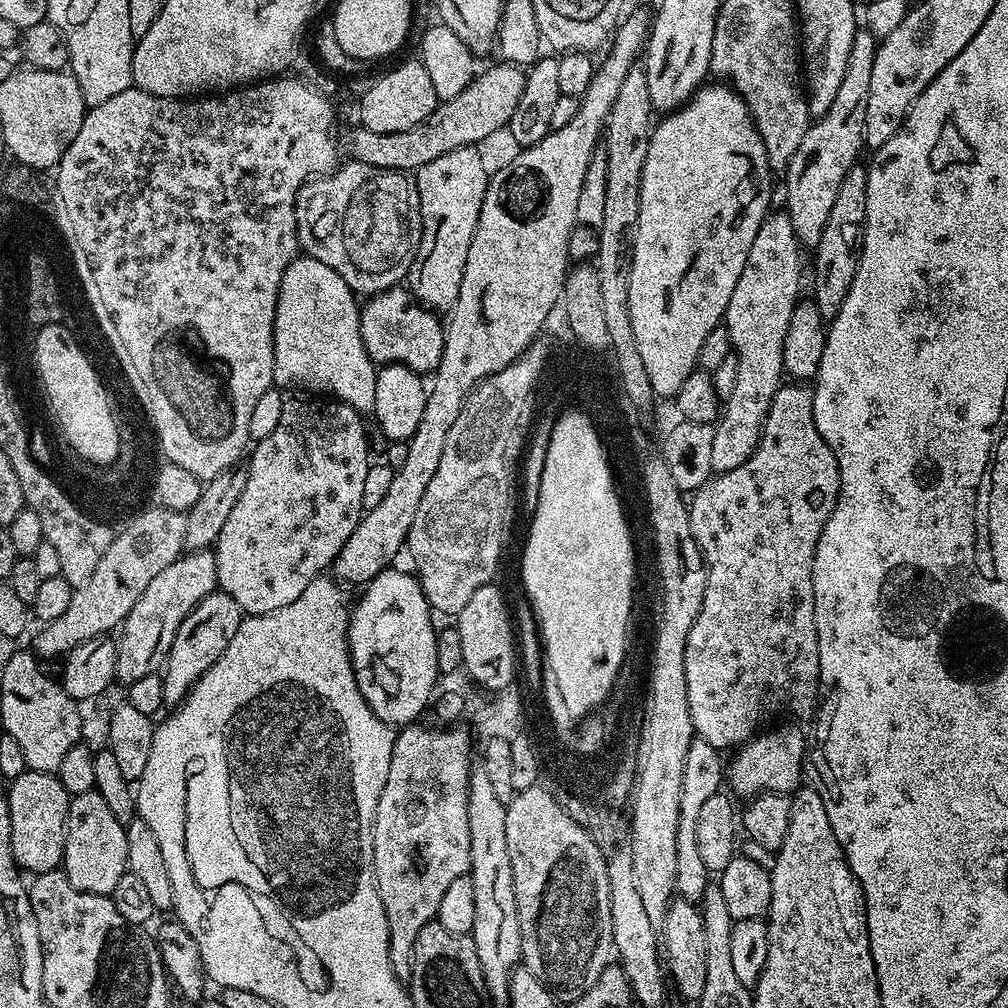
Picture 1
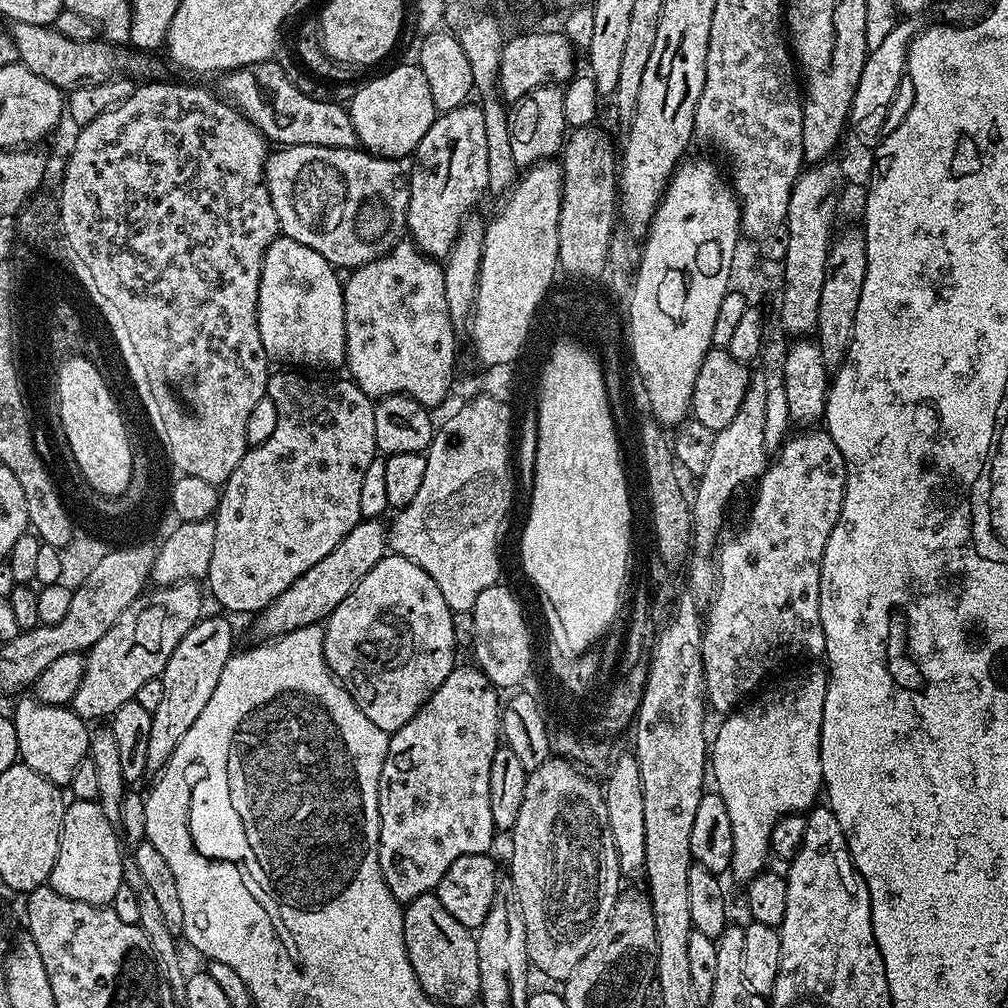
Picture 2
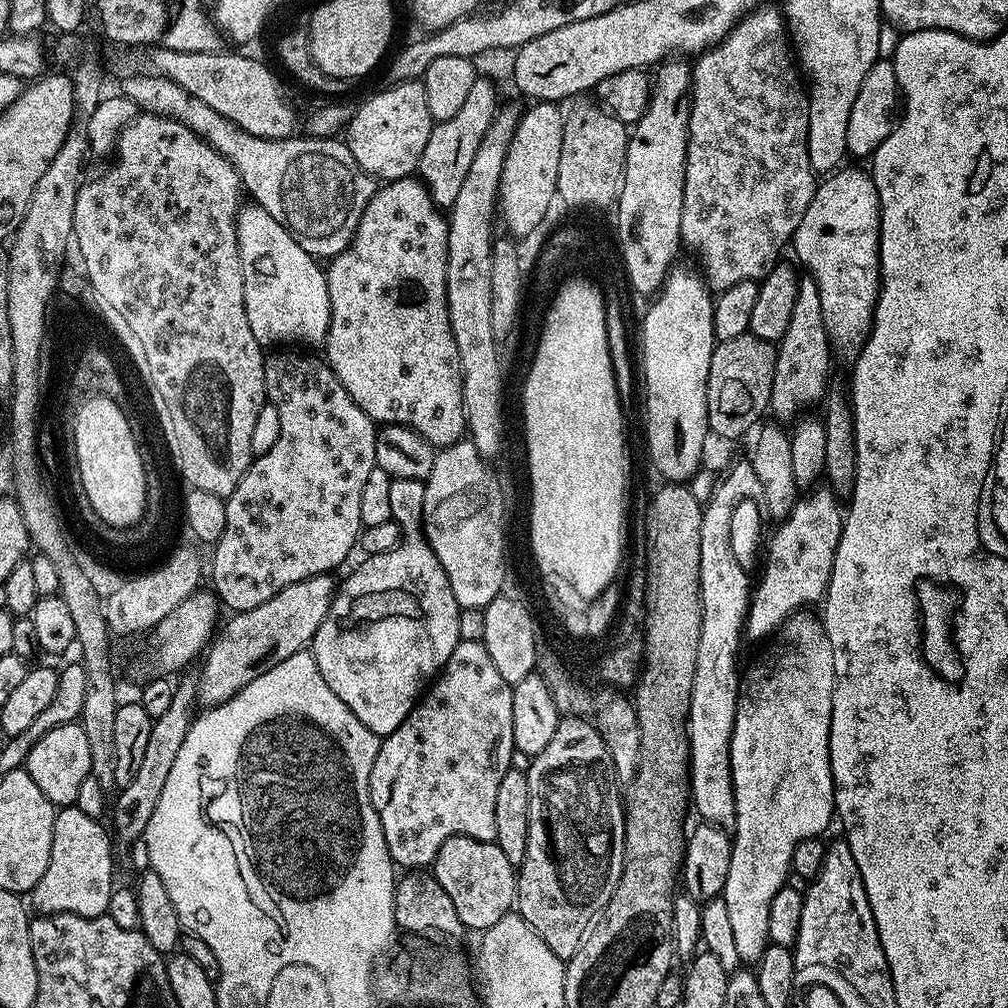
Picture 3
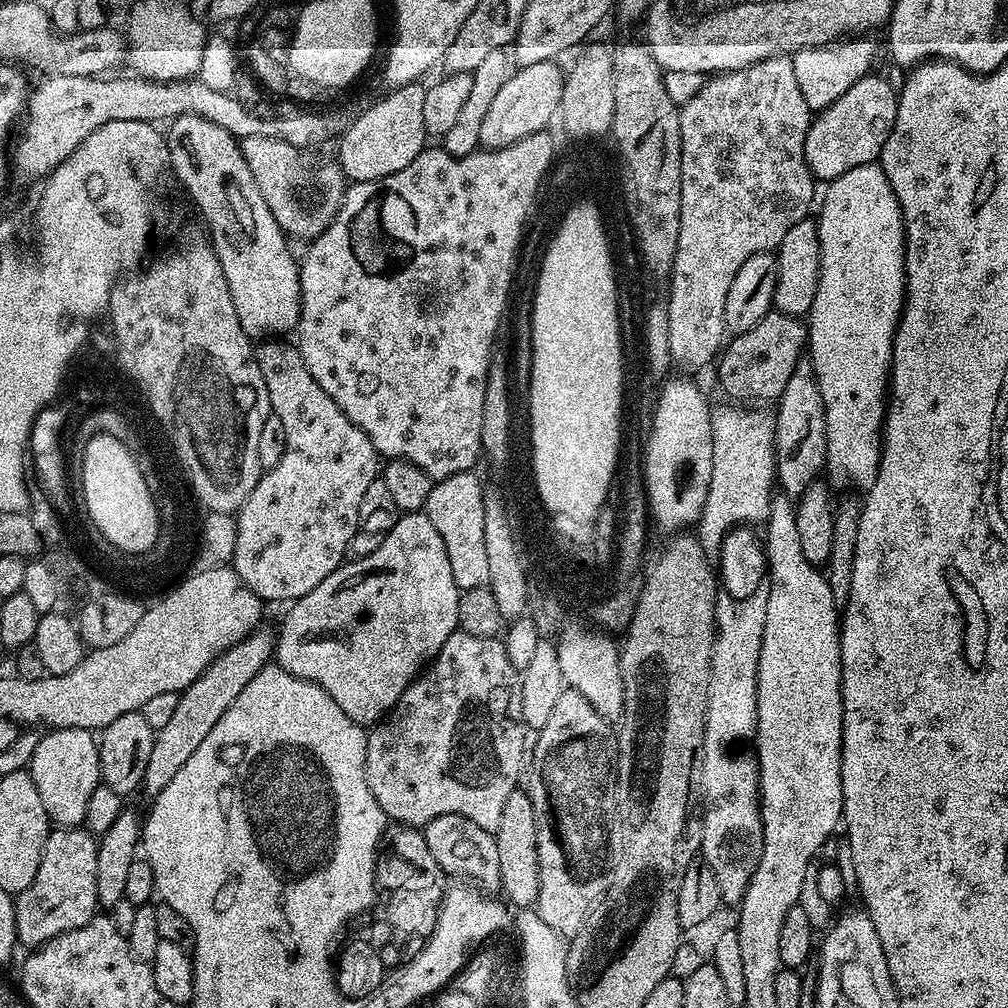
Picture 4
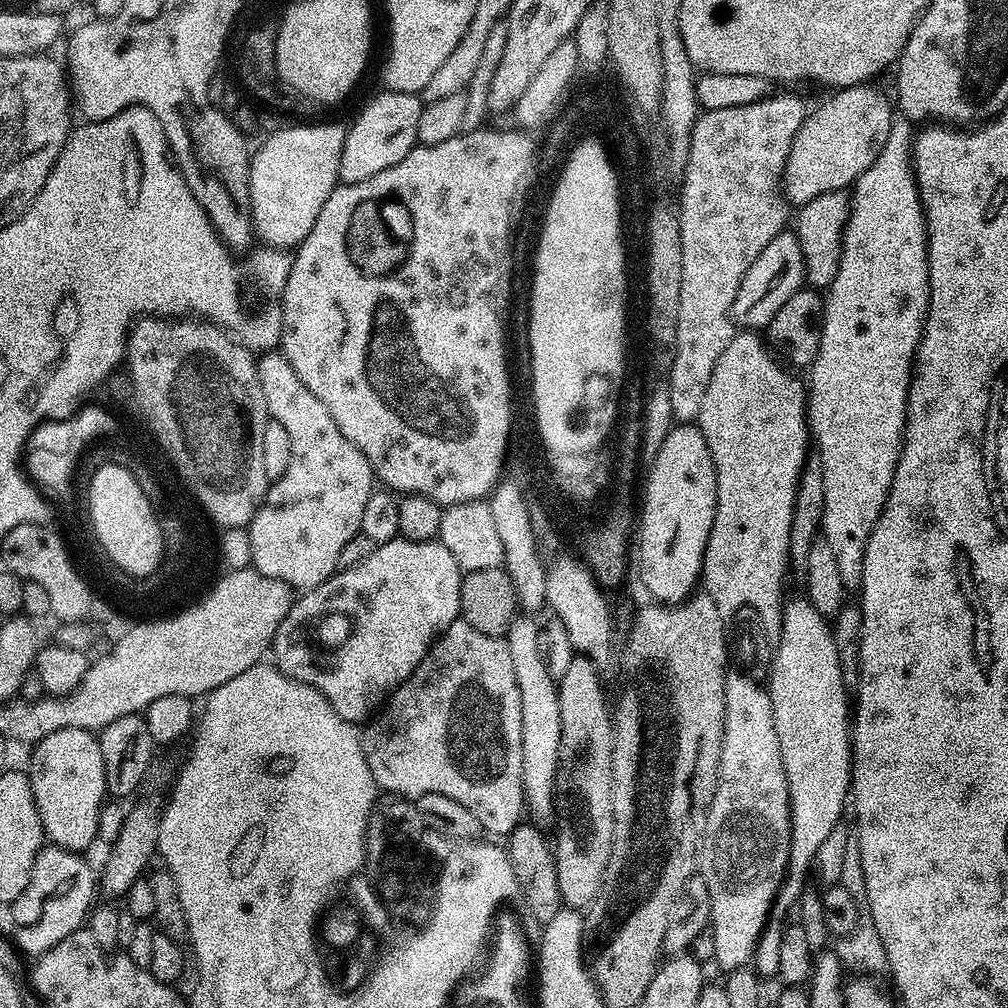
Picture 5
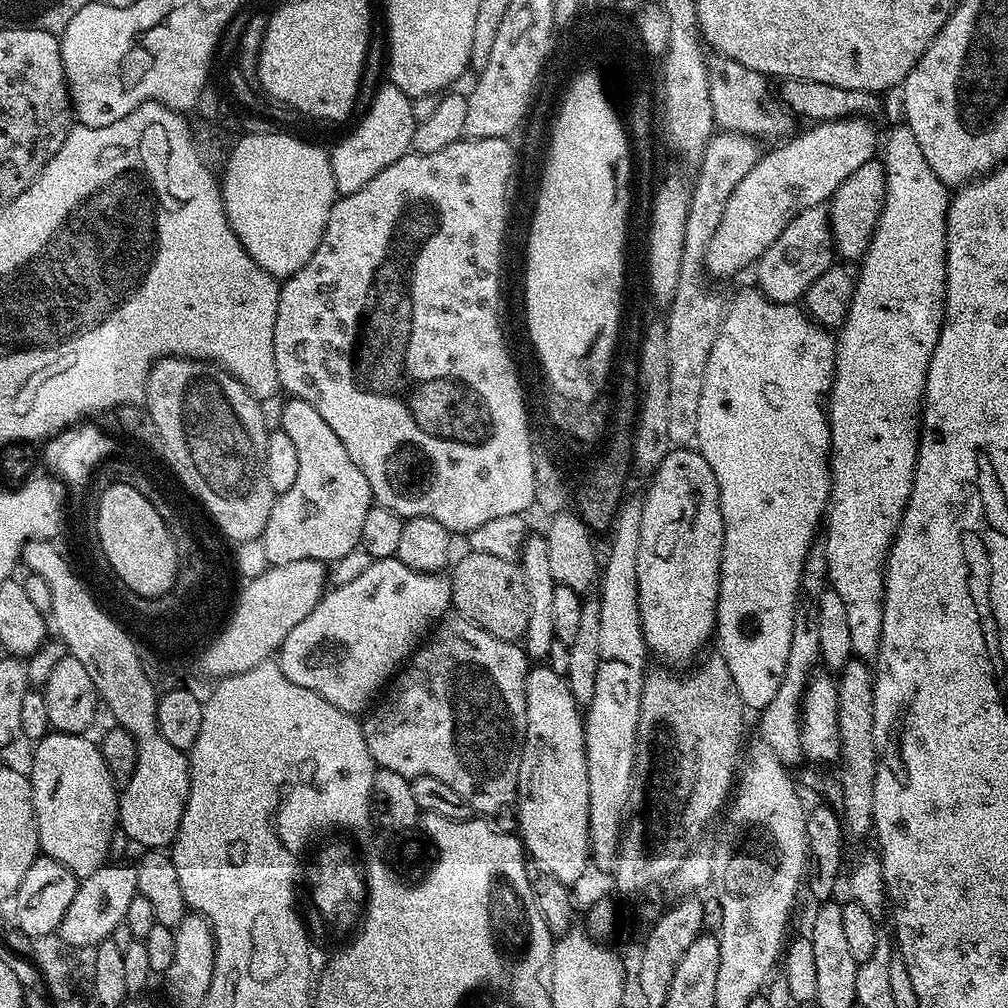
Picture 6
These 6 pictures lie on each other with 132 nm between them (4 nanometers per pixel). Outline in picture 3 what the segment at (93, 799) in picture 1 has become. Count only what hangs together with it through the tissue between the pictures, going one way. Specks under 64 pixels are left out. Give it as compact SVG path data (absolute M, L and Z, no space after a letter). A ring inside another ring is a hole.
M64 806L57 811L54 818L54 842L50 842L50 866L46 866L46 874L38 878L30 893L30 908L33 913L41 917L61 916L63 913L71 916L103 916L107 913L114 887L111 854L113 845L109 829L105 825L104 829L102 825L100 820L89 818L74 806Z

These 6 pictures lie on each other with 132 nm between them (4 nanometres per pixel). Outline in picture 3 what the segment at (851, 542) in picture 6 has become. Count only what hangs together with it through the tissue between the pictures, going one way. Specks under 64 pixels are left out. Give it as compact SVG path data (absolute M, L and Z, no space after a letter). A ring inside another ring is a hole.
M847 166L825 175L817 183L810 206L806 206L806 214L802 214L802 222L790 244L796 247L797 258L812 267L810 275L818 286L822 322L828 323L825 330L829 345L844 356L855 357L872 331L872 315L876 313L876 299L880 296L880 199L871 175Z

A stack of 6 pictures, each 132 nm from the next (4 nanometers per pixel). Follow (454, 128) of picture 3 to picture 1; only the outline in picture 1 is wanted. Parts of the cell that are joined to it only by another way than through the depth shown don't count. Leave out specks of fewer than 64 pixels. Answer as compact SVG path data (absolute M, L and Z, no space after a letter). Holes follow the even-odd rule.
M472 146L453 148L414 172L420 203L418 243L414 249L416 272L420 275L418 296L437 309L451 309L458 298L466 254L470 254L470 242L474 230L480 227L484 202L490 192L490 172L484 169L484 160L476 150Z

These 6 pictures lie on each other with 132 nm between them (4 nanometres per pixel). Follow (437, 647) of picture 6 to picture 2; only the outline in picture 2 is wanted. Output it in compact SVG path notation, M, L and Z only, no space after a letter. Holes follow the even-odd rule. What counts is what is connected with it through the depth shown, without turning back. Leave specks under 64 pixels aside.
M461 666L453 667L452 672L446 678L446 682L442 682L442 686L438 686L438 690L434 690L432 692L432 696L429 698L429 700L417 710L414 718L410 718L410 722L406 722L406 726L402 726L399 730L397 730L397 732L391 733L388 741L388 753L382 762L382 774L380 775L380 781L378 782L378 814L380 815L380 869L384 875L386 886L390 886L390 890L394 894L394 898L401 902L410 901L416 896L423 896L435 890L438 886L438 882L442 878L442 874L446 874L446 870L452 865L454 854L467 854L470 852L483 852L488 854L491 853L494 848L494 829L492 826L492 815L490 814L490 770L492 769L494 758L496 757L496 750L497 748L501 747L502 744L502 696L497 688L485 678L484 673L480 671L479 667L460 667Z

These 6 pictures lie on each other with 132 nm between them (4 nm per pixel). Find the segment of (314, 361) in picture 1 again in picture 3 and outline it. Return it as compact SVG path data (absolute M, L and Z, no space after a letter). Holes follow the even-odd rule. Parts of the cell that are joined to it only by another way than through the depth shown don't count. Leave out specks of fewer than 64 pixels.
M251 207L234 220L250 330L254 330L254 338L261 346L288 346L291 340L319 345L327 335L328 324L325 269L319 268L317 257L302 250L296 239L274 222L264 208Z

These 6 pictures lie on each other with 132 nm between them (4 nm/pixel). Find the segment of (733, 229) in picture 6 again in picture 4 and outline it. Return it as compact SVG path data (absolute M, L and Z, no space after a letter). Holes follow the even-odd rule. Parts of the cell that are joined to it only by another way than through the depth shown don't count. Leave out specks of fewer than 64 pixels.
M877 74L863 76L838 102L829 108L815 113L808 133L804 157L813 177L820 182L831 182L846 170L854 170L854 166L866 166L879 161L880 152L886 146L886 138L890 138L890 130L896 121L897 89L892 89L888 80Z

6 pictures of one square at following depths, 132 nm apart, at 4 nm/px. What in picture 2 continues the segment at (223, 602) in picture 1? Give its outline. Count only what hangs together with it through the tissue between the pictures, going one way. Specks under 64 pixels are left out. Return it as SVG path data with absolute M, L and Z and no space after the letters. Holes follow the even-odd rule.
M220 616L197 620L195 626L182 638L182 642L178 642L174 654L170 654L170 662L166 662L162 677L162 702L158 710L151 712L150 742L146 746L148 770L159 770L166 766L178 742L182 742L182 734L194 726L194 718L198 718L198 714L202 714L202 709L206 707L206 702L210 702L210 694L214 694L226 662L234 655L232 624L223 620L228 618Z

